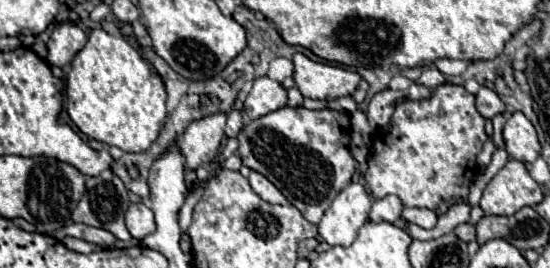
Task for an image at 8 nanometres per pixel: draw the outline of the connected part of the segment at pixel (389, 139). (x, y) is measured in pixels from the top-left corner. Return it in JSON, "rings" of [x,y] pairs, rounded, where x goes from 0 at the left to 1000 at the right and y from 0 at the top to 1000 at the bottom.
{"rings":[[[802,313],[787,336],[784,366],[773,373],[733,373],[718,396],[715,440],[707,455],[707,493],[700,507],[682,515],[678,575],[671,590],[671,634],[664,649],[664,679],[678,739],[696,739],[704,724],[718,724],[729,739],[736,769],[780,776],[795,806],[805,799],[827,754],[849,754],[853,687],[867,657],[864,590],[875,567],[882,500],[882,440],[864,403],[864,358],[853,351],[842,321]]]}

